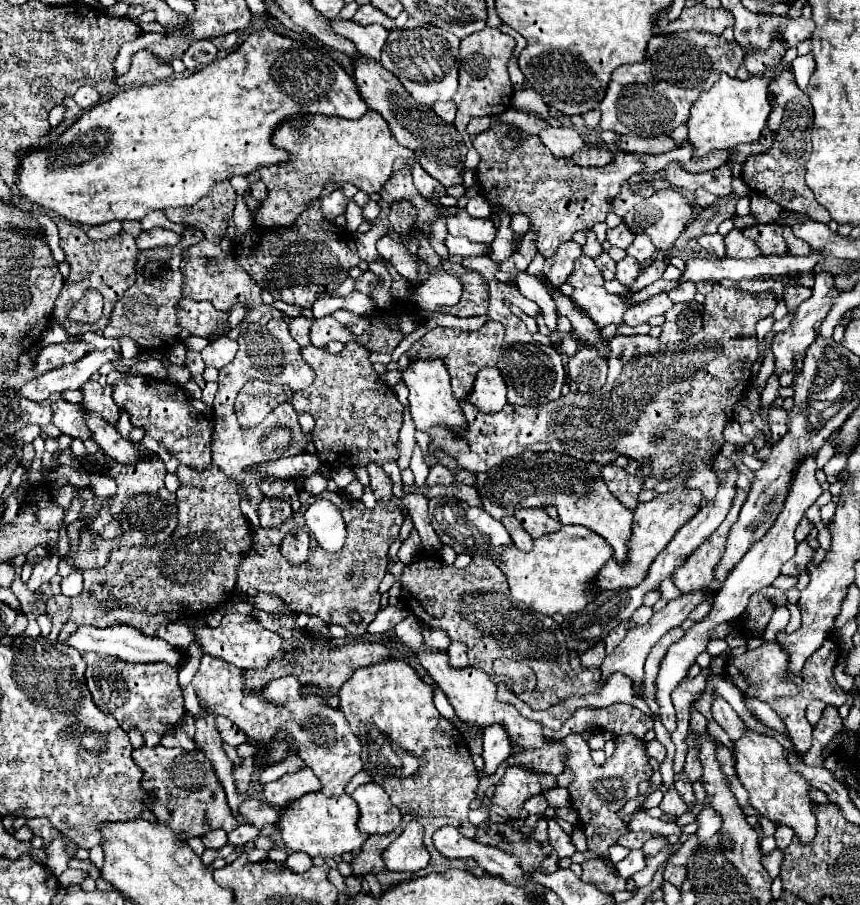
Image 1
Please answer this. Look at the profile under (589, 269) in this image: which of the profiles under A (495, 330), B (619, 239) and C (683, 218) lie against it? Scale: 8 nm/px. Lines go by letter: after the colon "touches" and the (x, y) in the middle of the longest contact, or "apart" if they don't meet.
A: apart
B: apart
C: apart

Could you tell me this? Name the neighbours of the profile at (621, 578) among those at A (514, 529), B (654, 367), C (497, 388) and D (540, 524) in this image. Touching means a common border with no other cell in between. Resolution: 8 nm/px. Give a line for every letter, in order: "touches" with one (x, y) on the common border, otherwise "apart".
A: apart
B: touches (695, 489)
C: apart
D: apart

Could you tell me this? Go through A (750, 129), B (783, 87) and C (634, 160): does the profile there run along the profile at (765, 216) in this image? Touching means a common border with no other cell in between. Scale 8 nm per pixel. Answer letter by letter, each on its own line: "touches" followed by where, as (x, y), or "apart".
A: apart
B: touches (768, 197)
C: apart

